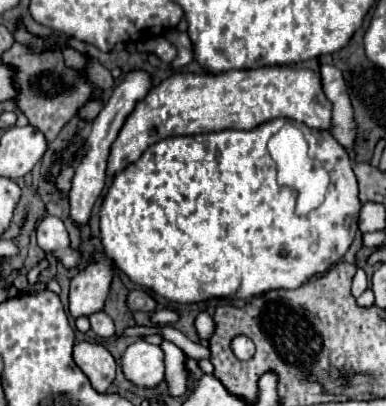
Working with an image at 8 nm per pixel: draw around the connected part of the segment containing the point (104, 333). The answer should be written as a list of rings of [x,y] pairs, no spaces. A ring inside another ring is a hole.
[[[103,311],[99,313],[93,313],[89,317],[91,321],[91,329],[101,337],[101,339],[109,339],[115,335],[115,325],[113,325],[113,319],[109,315],[105,315]]]

